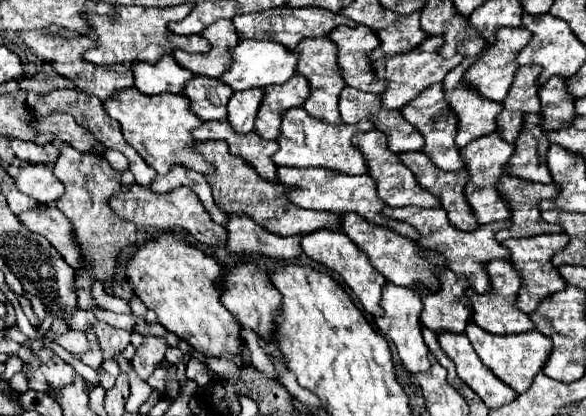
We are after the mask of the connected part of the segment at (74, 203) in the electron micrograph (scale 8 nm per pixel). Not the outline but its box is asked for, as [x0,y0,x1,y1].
[53,145,137,311]

